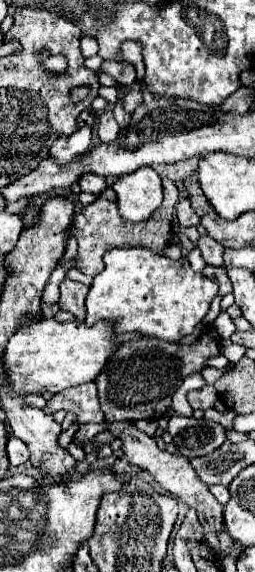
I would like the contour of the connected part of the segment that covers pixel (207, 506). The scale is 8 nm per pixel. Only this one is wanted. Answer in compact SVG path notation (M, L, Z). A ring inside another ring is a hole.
M108 422L106 430L110 430L114 434L114 438L122 440L122 452L128 458L128 462L140 470L146 470L154 476L154 480L174 498L186 502L190 508L194 508L198 512L200 524L204 528L204 542L208 544L208 548L212 548L214 552L220 552L220 542L218 542L218 532L224 530L224 506L212 496L212 492L208 490L208 484L204 484L194 468L190 466L190 460L178 454L170 454L168 450L160 450L156 440L152 436L146 436L144 432L140 432L134 422Z

